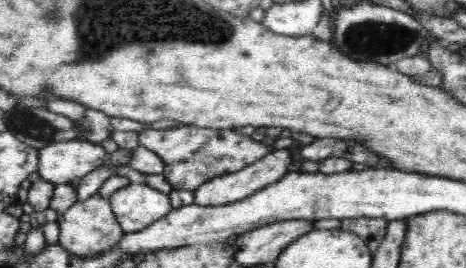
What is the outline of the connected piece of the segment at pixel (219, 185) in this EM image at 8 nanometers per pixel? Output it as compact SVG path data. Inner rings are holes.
M277 150L268 155L264 155L262 159L254 164L250 164L249 167L236 171L224 176L216 177L207 183L204 183L199 188L196 188L194 193L193 203L196 205L208 206L208 205L224 205L228 203L234 203L241 199L246 199L249 195L252 195L255 191L262 189L268 185L277 183L287 175L288 166L292 163L291 153L288 150Z

